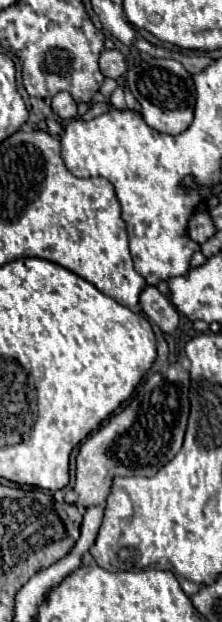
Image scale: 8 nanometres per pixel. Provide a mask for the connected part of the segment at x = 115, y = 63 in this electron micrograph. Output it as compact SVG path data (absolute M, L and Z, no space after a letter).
M107 49L99 57L99 69L105 77L117 79L119 75L123 75L127 71L127 65L125 65L125 59L121 57L121 53L117 49Z

